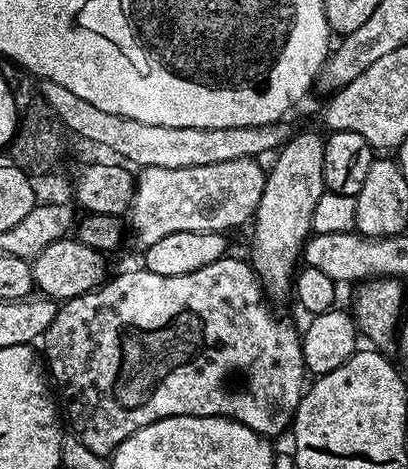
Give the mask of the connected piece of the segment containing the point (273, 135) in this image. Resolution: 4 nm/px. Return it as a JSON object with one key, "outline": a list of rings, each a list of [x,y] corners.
{"outline":[[[44,80],[41,85],[39,95],[52,107],[54,114],[58,114],[58,118],[71,135],[73,132],[74,135],[113,152],[116,155],[113,157],[129,165],[136,164],[137,169],[162,166],[166,170],[182,170],[186,166],[214,166],[218,162],[230,162],[238,158],[260,158],[263,152],[272,154],[283,148],[292,135],[290,120],[286,118],[262,126],[230,128],[154,126],[150,122],[138,122],[122,114],[98,110],[94,102],[78,98],[78,94],[74,94],[72,88],[58,86],[56,80]]]}

